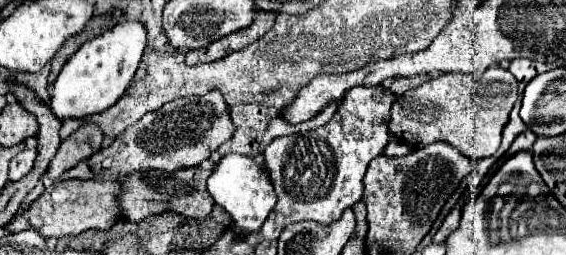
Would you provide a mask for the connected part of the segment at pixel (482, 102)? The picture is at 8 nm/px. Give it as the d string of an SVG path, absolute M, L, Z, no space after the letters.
M490 67L482 75L446 73L396 99L392 107L390 133L394 137L402 137L402 141L414 149L444 141L456 147L468 159L478 161L492 157L498 151L502 129L510 119L516 97L518 81L510 71L502 67Z

